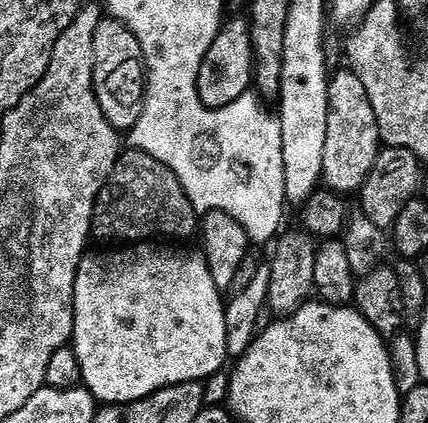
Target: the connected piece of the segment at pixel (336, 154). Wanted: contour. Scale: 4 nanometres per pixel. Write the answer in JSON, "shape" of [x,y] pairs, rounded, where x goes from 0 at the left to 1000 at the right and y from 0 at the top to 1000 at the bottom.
{"shape":[[[822,163],[806,168],[780,165],[769,189],[769,265],[764,267],[764,352],[755,352],[755,423],[771,452],[808,456],[806,452],[841,454],[867,400],[881,378],[883,357],[895,340],[886,296],[876,286],[876,258],[867,258],[867,239],[857,229],[857,210],[848,210],[848,191],[839,191]]]}

